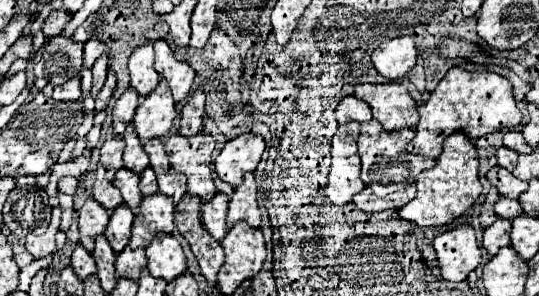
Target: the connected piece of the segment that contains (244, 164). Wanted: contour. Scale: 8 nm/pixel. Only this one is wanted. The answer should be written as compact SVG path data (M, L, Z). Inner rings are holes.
M239 134L229 140L215 160L215 172L233 188L243 182L245 172L253 172L265 150L265 140L257 134Z

